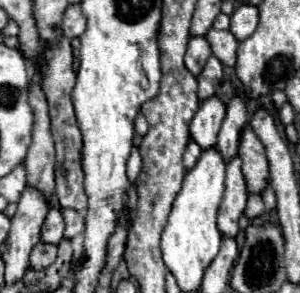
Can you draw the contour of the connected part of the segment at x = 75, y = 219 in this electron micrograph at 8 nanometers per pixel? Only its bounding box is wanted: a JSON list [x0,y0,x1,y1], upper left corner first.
[62,210,86,240]

